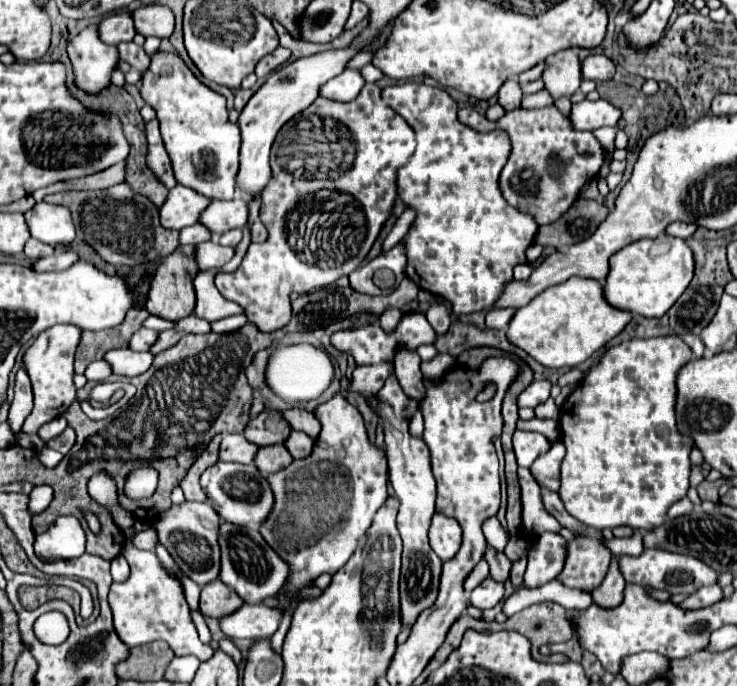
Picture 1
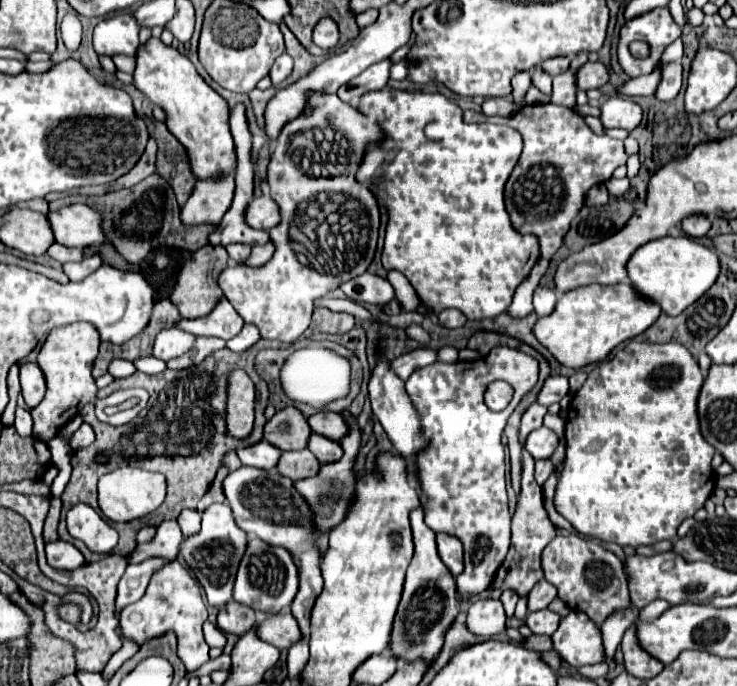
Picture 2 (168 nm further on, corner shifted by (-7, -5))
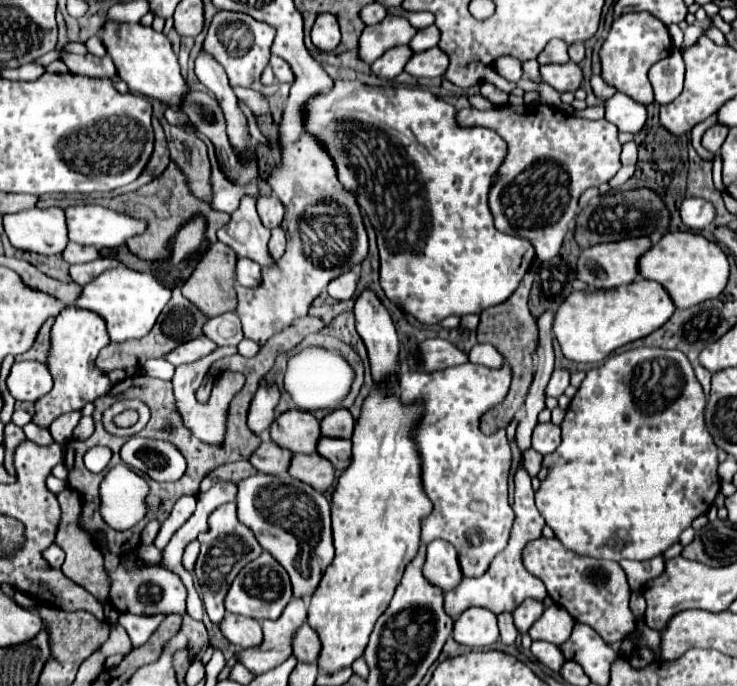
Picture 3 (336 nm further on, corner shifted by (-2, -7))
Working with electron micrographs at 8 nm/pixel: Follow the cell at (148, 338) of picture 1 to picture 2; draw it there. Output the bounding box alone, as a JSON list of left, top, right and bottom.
[154,329,194,361]

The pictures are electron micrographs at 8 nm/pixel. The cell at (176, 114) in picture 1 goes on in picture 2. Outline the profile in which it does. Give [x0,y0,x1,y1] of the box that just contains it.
[132,37,234,179]

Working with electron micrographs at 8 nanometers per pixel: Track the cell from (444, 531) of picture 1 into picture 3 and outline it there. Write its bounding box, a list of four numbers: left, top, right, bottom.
[423,539,461,591]

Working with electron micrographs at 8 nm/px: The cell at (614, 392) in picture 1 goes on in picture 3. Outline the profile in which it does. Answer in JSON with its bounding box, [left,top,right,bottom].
[535,347,719,559]

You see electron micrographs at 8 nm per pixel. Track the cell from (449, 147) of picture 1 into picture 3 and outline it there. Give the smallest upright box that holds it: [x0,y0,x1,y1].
[305,81,535,325]

